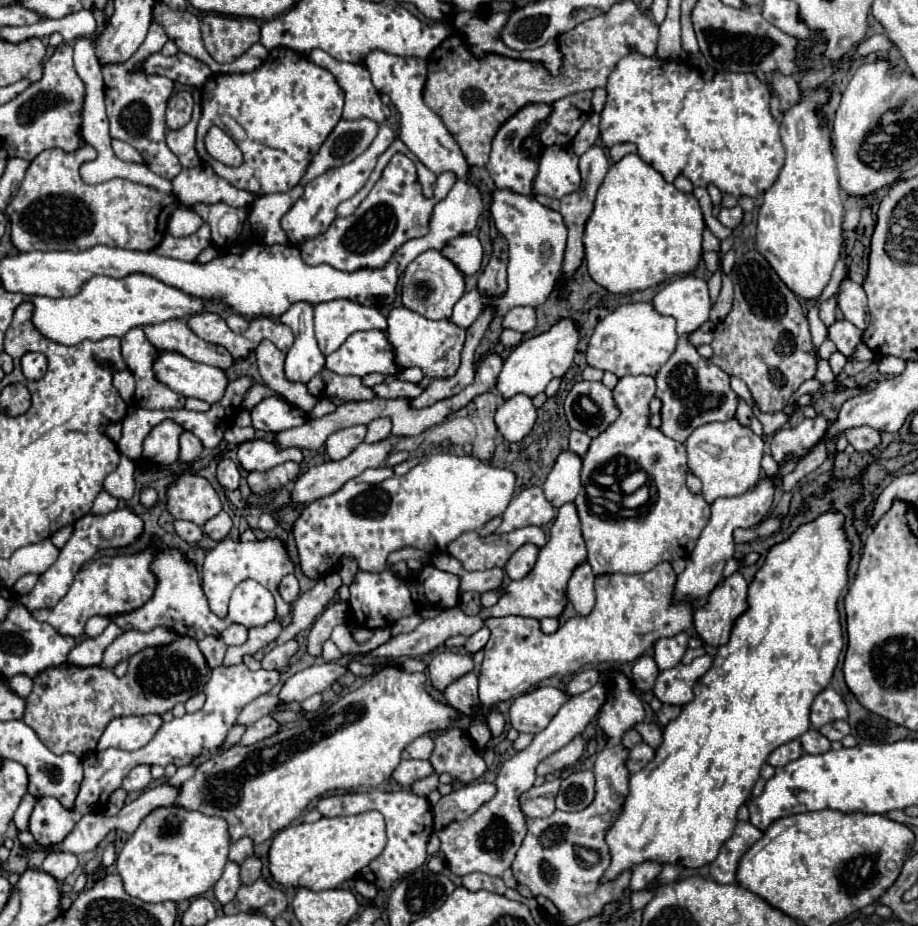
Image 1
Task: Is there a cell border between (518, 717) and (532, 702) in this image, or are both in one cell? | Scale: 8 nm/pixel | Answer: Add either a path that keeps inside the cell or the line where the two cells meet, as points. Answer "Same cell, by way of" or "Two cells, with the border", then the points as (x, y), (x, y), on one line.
Same cell, by way of (522, 706)

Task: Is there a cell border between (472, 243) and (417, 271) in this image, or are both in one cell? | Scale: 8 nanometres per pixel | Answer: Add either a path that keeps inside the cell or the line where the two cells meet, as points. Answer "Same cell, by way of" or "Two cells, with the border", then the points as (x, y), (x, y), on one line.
Two cells, with the border (440, 251), (442, 256), (450, 260), (465, 275)

